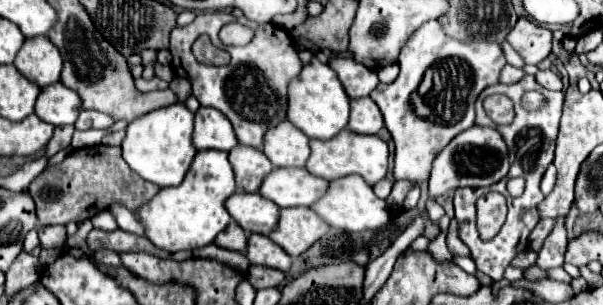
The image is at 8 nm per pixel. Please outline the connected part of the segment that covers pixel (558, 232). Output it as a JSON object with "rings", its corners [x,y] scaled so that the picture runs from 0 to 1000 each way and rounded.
{"rings":[[[935,708],[922,715],[922,734],[915,748],[915,767],[902,787],[896,826],[892,826],[892,852],[889,866],[896,879],[919,879],[919,872],[932,872],[932,826],[935,826],[935,780],[939,780],[939,741],[935,741]]]}

